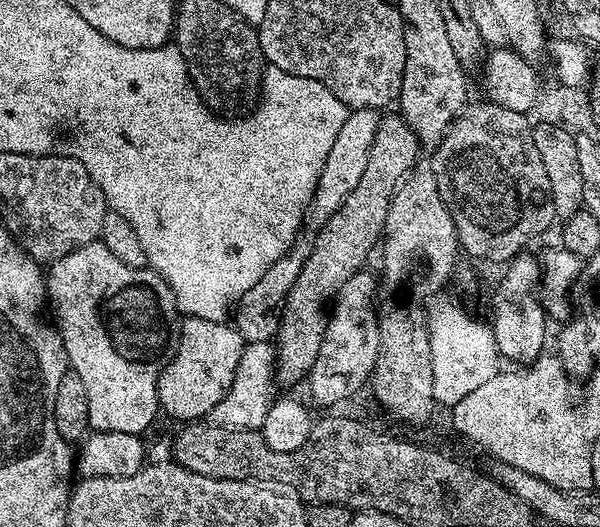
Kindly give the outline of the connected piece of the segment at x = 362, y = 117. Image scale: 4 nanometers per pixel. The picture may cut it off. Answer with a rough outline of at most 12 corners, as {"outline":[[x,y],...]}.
{"outline":[[348,111],[311,196],[318,230],[369,162],[380,113]]}

